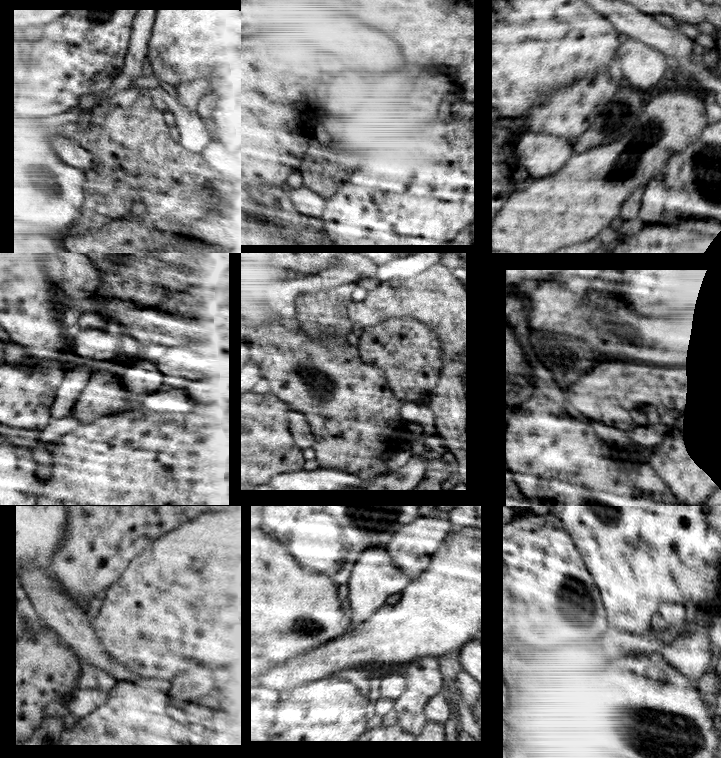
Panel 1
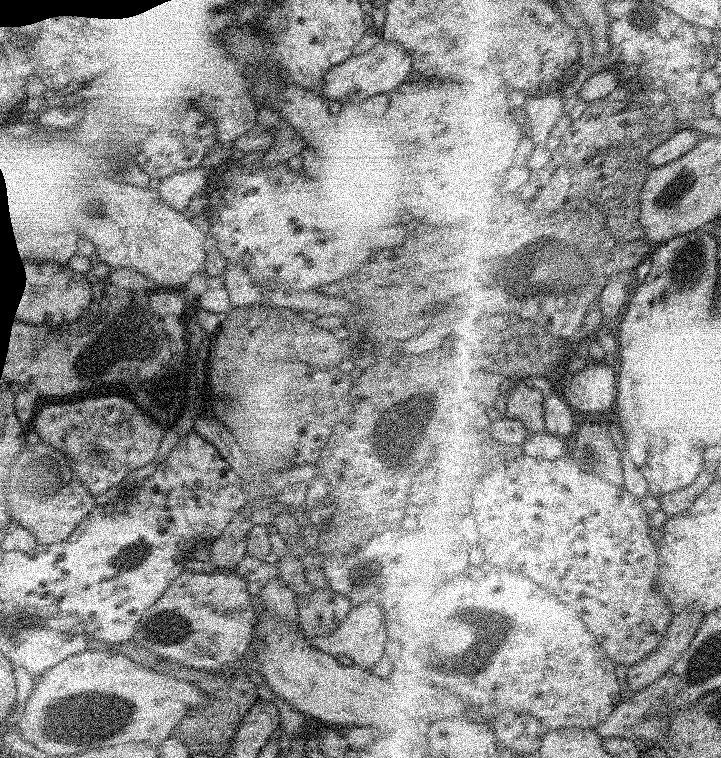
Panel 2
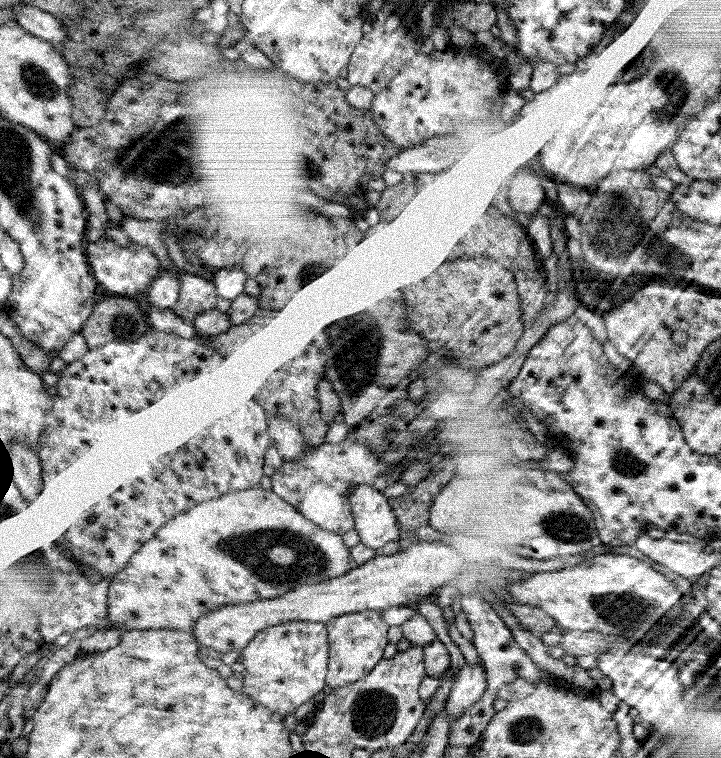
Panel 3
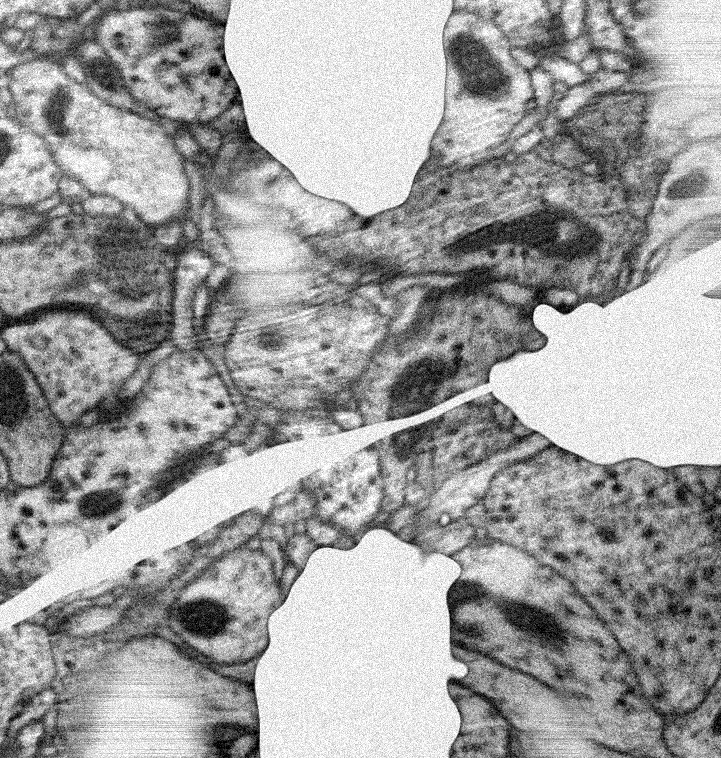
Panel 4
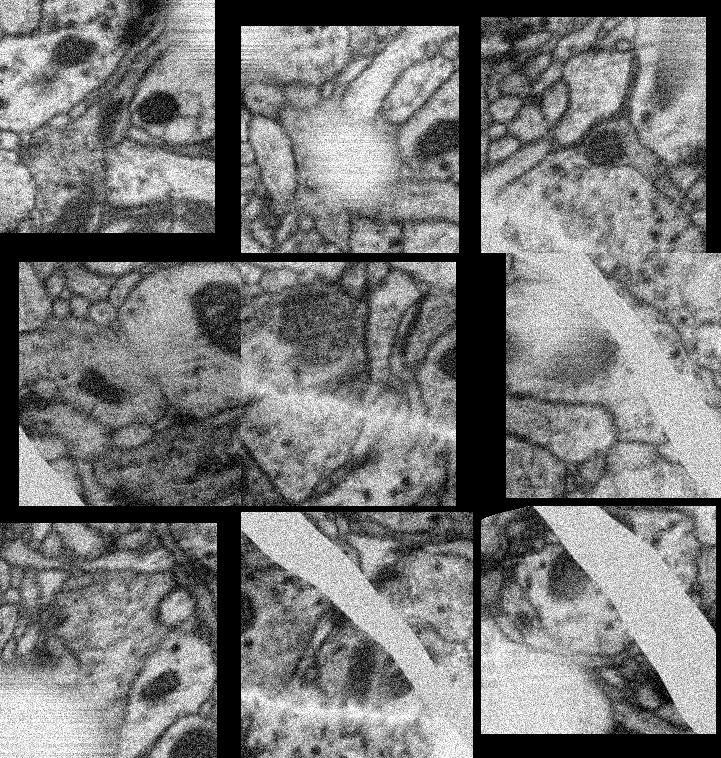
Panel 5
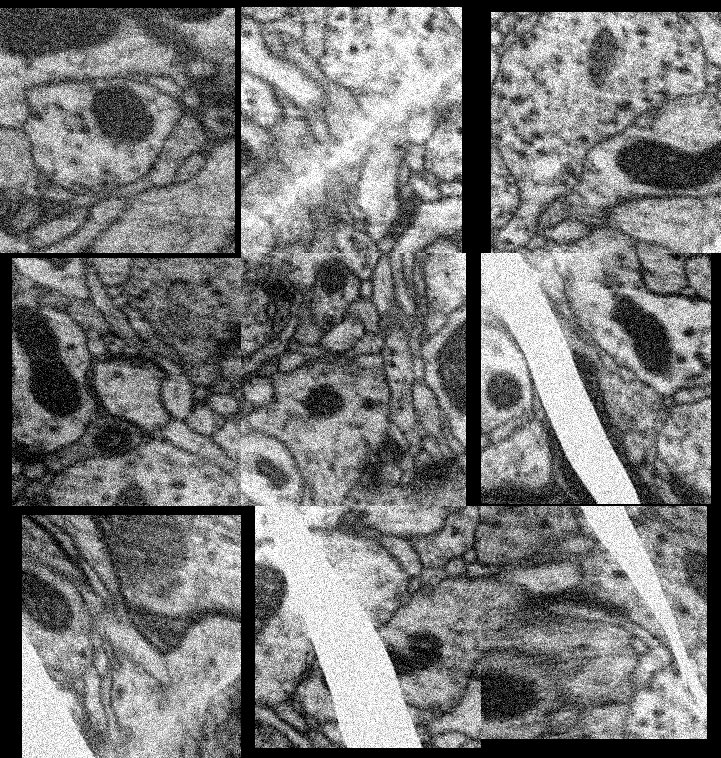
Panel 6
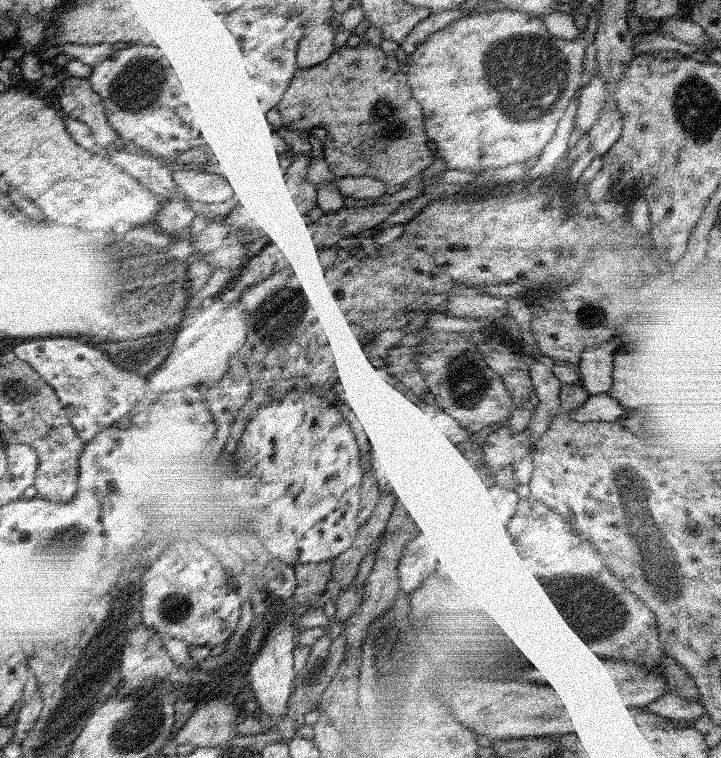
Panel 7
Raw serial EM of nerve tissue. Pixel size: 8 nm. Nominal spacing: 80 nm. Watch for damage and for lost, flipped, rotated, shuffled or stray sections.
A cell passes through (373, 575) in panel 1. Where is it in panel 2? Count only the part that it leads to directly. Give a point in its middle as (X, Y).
(360, 639)

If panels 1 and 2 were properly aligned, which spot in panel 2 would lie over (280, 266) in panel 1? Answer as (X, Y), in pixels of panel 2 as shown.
(430, 296)

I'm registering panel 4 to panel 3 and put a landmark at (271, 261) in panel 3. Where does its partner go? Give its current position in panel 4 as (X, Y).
(487, 342)

